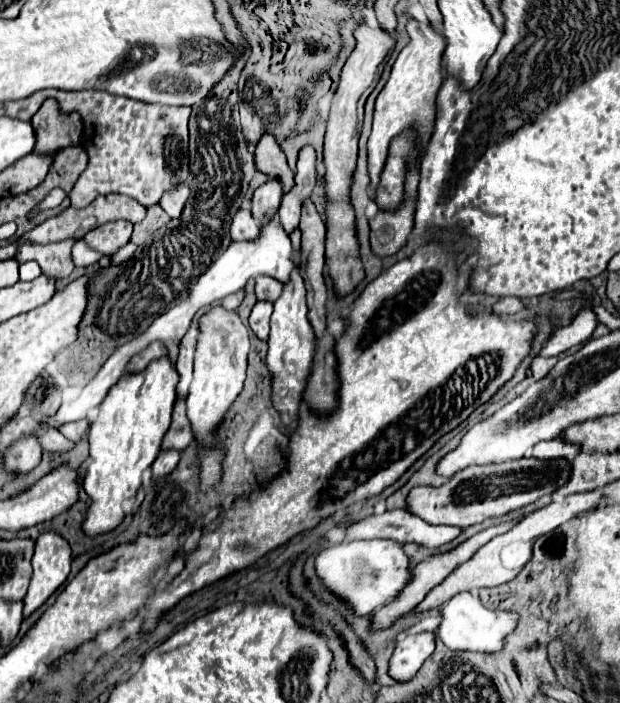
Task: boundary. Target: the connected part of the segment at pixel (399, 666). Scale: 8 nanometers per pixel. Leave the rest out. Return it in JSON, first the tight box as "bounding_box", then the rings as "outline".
{"bounding_box":[388,632,434,682],"outline":[[[422,632],[408,636],[406,640],[396,644],[396,650],[388,664],[388,676],[396,682],[408,682],[416,676],[420,666],[434,652],[434,634]]]}

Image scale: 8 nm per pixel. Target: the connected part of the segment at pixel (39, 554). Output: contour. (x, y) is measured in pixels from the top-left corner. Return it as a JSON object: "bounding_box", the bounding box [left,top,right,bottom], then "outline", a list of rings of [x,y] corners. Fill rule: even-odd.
{"bounding_box":[24,532,70,618],"outline":[[[56,532],[40,534],[32,558],[34,574],[28,586],[28,594],[24,596],[24,618],[38,610],[66,582],[70,574],[70,562],[70,546],[62,536]]]}

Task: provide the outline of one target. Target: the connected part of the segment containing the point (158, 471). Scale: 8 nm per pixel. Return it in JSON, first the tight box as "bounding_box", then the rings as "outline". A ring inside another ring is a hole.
{"bounding_box":[152,450,180,480],"outline":[[[164,450],[164,452],[160,452],[160,456],[152,464],[152,478],[158,480],[158,478],[168,476],[178,466],[178,460],[180,460],[180,454],[176,450]]]}

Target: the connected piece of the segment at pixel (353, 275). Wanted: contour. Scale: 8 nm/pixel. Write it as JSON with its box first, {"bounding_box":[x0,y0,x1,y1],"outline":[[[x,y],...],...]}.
{"bounding_box":[324,24,394,298],"outline":[[[360,24],[354,30],[356,48],[346,60],[340,86],[330,104],[330,118],[326,126],[324,138],[324,190],[326,190],[326,268],[328,276],[334,282],[336,298],[344,298],[356,290],[356,286],[364,280],[364,268],[360,260],[360,244],[356,238],[356,214],[354,206],[350,204],[350,186],[354,182],[356,170],[356,156],[358,156],[358,138],[360,126],[364,118],[364,102],[370,92],[376,88],[380,74],[384,70],[384,60],[394,48],[394,38],[388,36],[380,28],[370,28],[368,24]]]}

